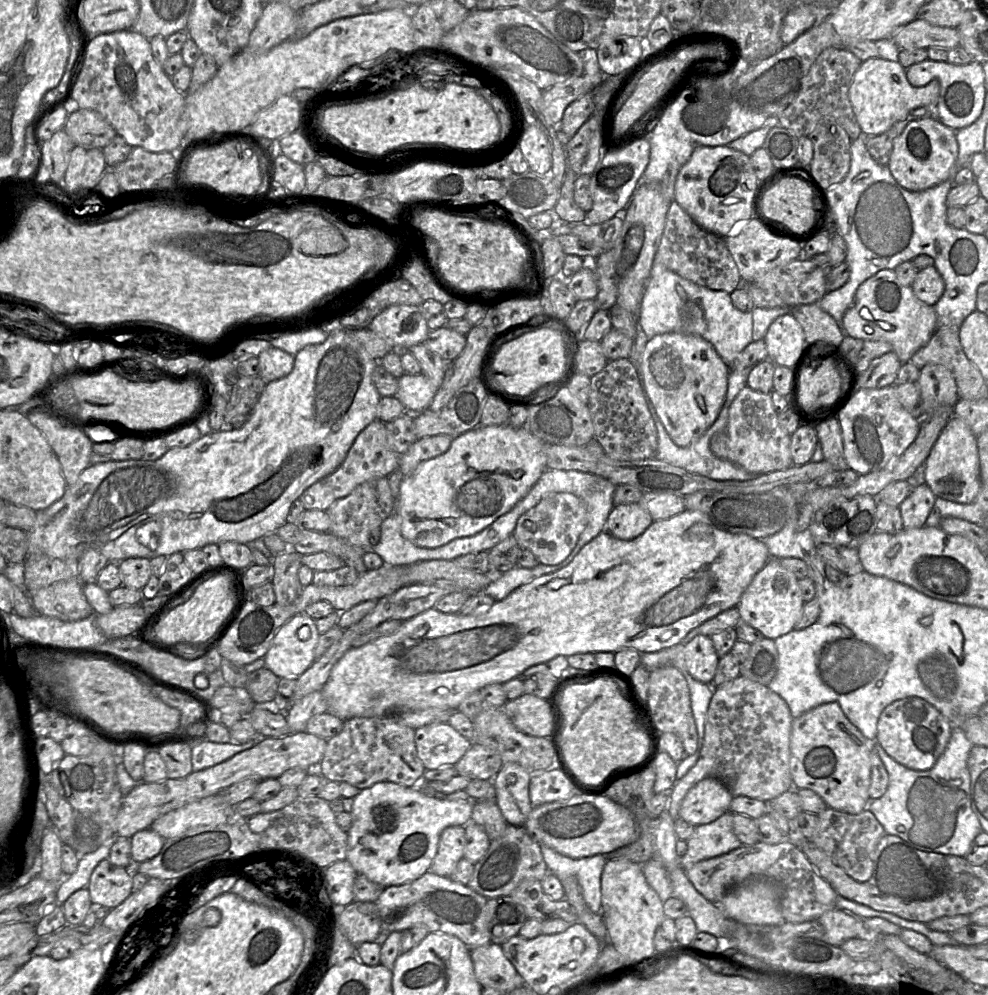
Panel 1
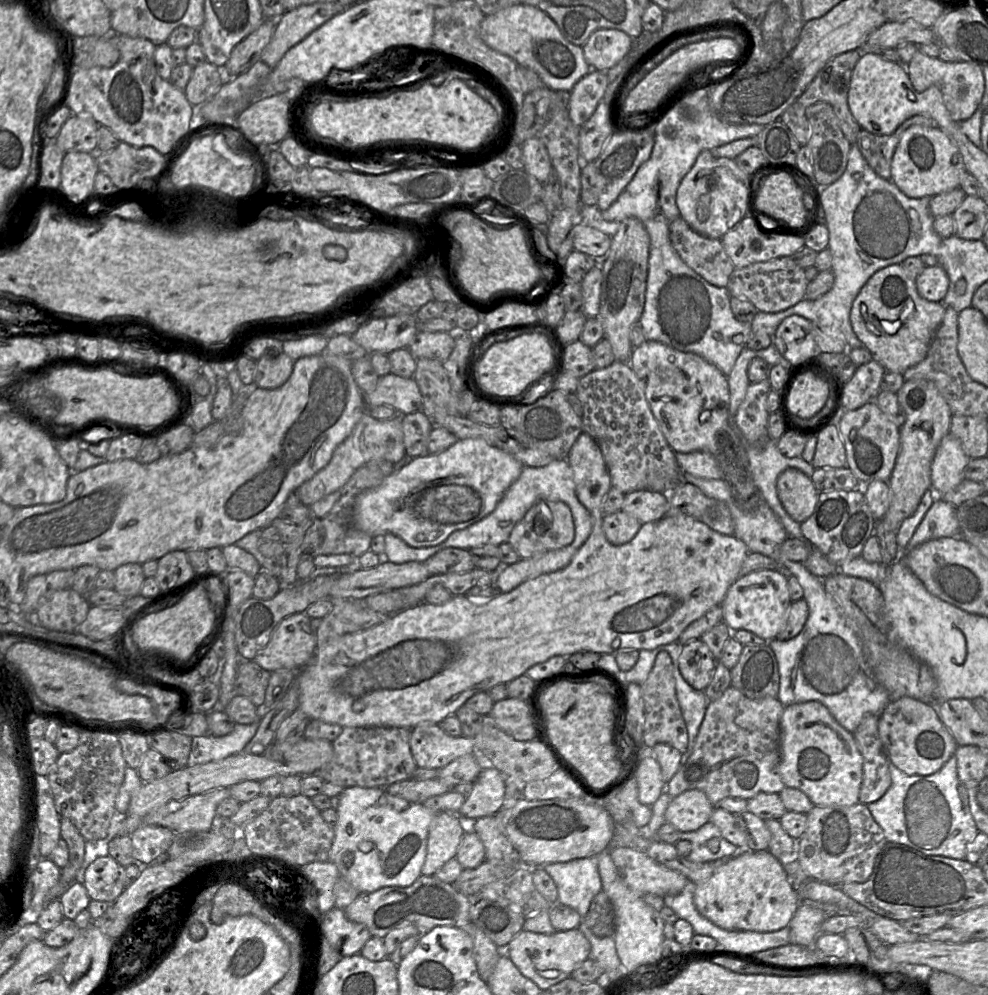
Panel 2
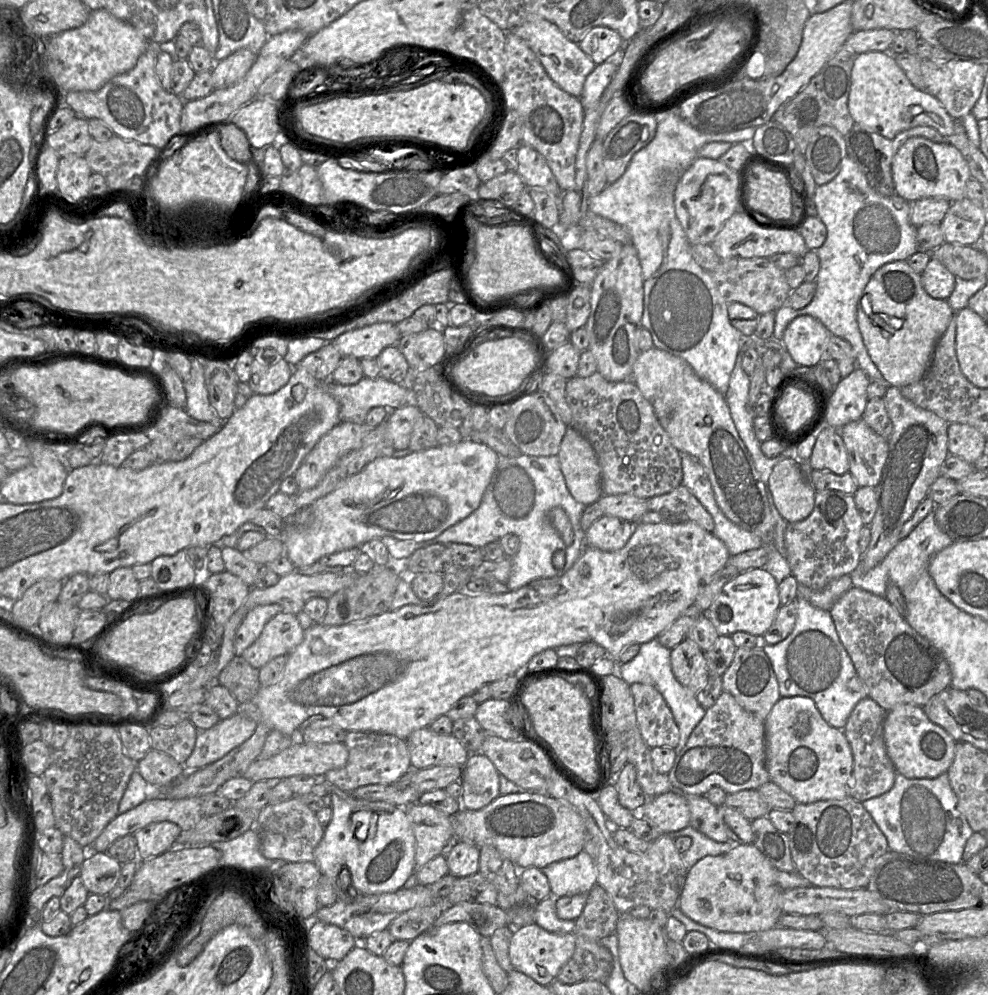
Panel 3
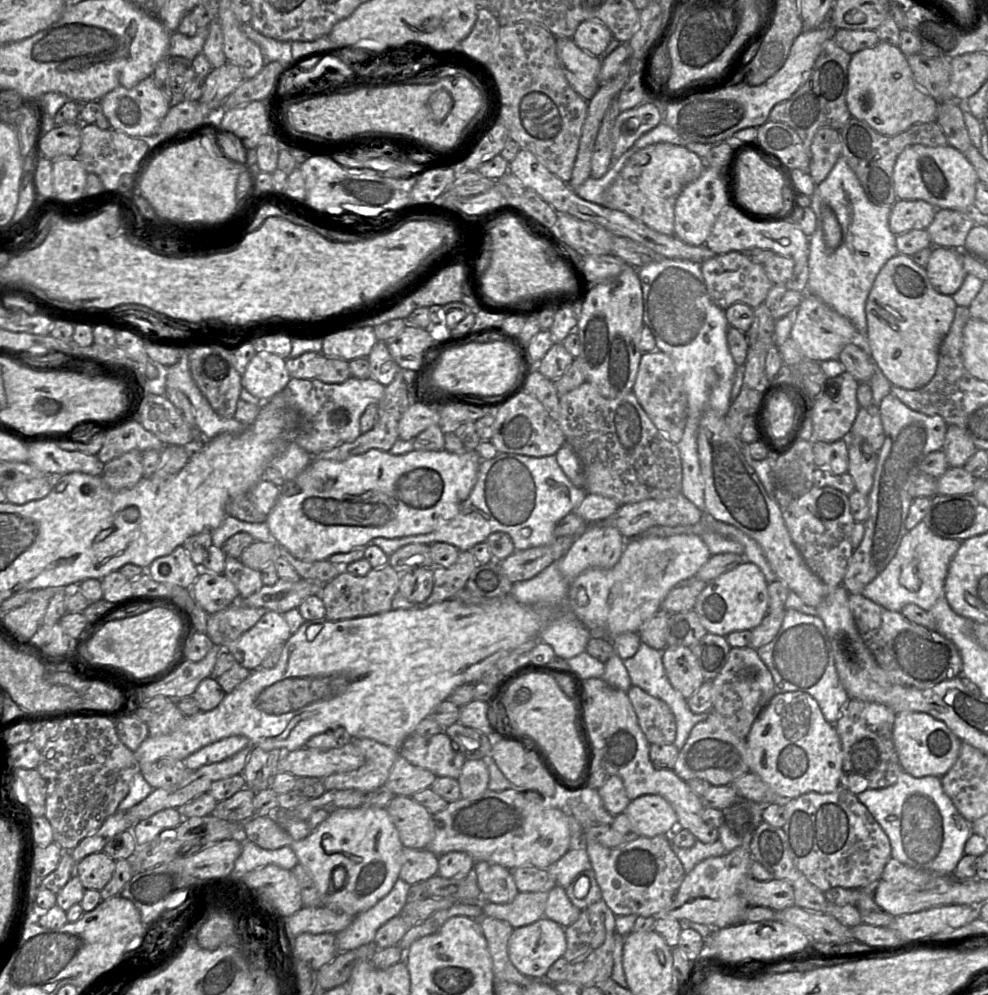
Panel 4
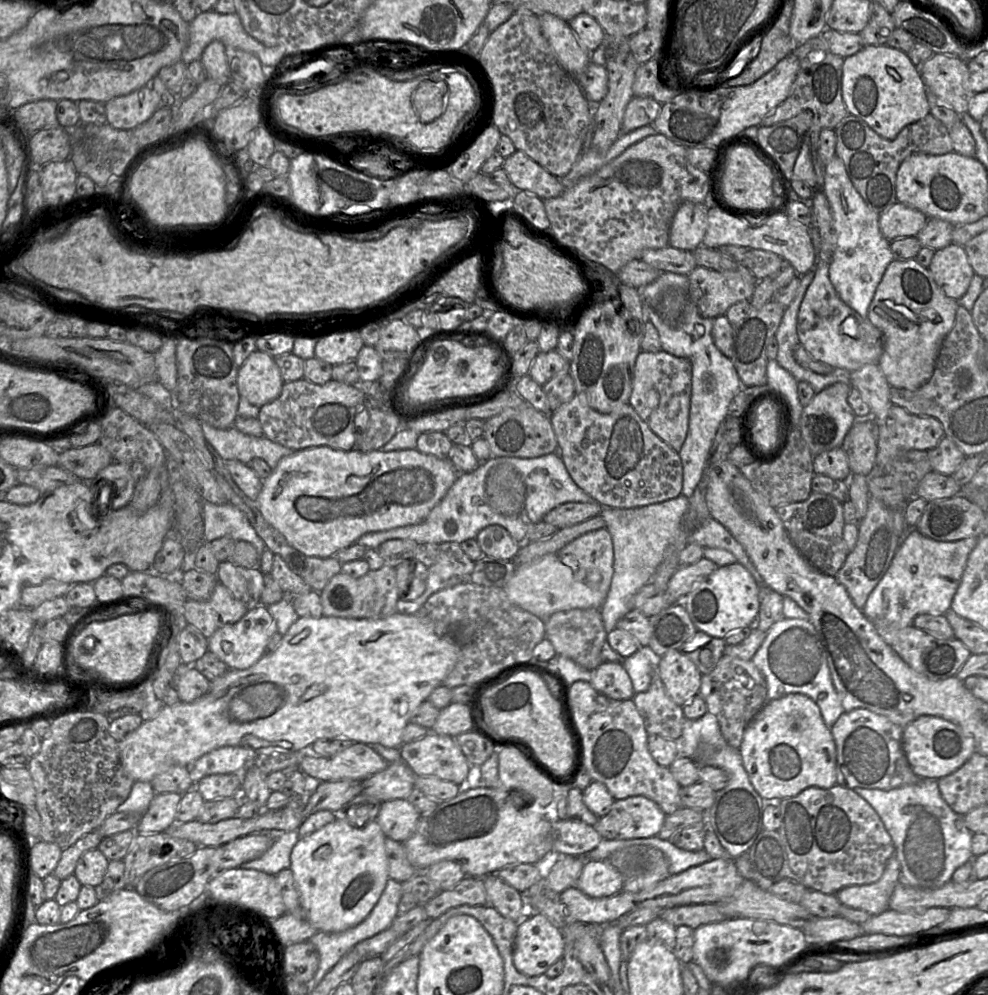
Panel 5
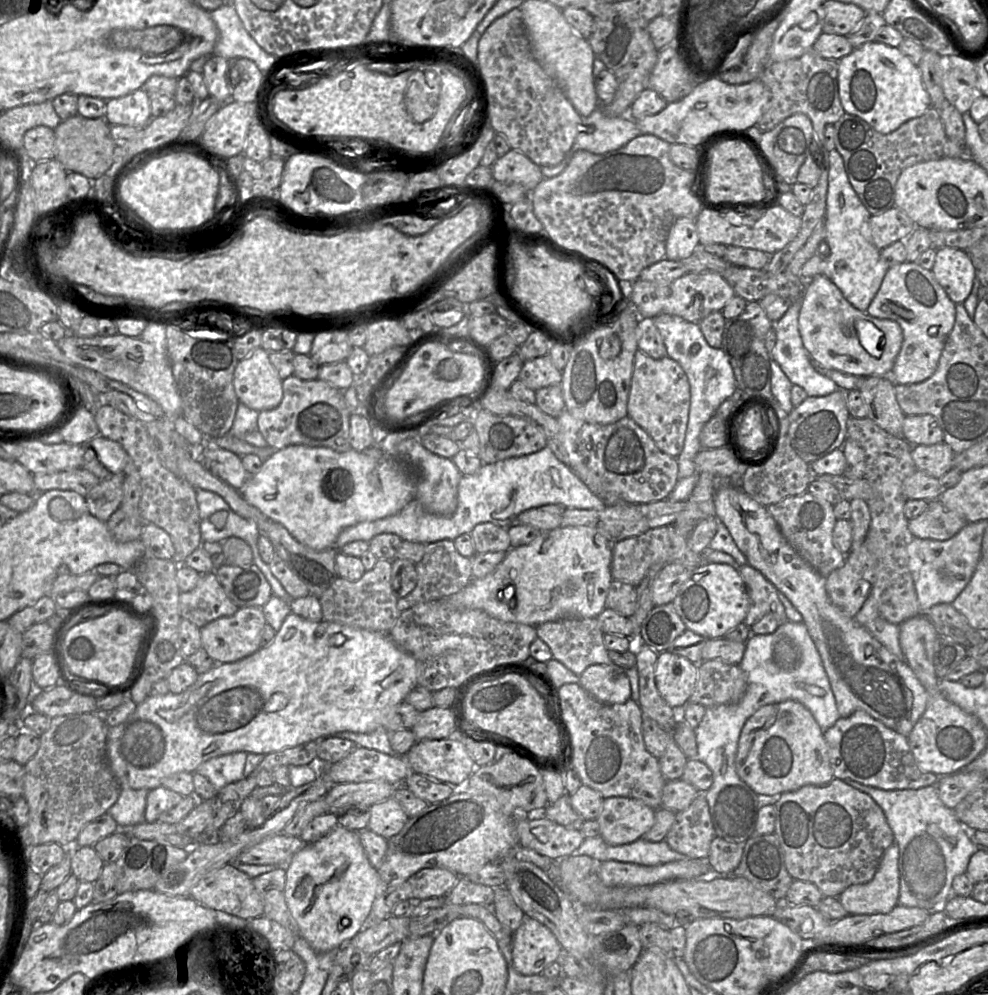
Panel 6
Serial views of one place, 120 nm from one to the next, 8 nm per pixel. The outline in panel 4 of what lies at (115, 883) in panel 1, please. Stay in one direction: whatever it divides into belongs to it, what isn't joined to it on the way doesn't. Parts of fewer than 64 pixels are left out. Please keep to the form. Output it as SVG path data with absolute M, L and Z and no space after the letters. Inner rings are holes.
M103 851L87 855L75 866L84 889L101 891L110 881L116 861Z

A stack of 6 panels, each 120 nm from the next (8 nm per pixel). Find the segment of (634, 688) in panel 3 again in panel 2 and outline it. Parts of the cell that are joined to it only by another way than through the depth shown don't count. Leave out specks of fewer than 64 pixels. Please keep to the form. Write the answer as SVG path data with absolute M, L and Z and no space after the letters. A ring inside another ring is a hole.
M667 652L658 653L647 680L641 684L641 693L644 700L643 750L665 743L684 753L688 748L688 731L676 696L672 660Z

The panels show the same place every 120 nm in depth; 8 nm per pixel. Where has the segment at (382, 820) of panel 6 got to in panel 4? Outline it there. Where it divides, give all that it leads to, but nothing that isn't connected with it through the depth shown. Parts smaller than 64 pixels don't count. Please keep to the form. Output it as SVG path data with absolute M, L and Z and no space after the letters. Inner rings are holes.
M394 796L385 807L403 846L425 849L434 837L433 815L409 796Z

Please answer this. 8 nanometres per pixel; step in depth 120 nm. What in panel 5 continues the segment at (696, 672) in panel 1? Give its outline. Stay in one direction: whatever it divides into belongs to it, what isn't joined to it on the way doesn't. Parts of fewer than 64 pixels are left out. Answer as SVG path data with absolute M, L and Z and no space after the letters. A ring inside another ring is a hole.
M679 650L660 656L658 671L668 695L677 705L683 707L699 695L702 674Z

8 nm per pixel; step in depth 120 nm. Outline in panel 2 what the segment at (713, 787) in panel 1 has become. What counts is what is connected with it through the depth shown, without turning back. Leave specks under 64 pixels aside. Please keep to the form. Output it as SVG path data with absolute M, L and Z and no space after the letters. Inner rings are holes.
M686 790L671 800L665 820L681 832L696 831L710 822L714 808L703 791Z

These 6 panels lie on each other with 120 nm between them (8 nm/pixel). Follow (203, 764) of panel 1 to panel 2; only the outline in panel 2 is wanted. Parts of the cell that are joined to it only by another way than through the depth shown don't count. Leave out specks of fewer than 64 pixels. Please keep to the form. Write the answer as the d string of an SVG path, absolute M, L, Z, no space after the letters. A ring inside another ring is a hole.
M260 721L251 724L235 723L235 727L224 736L196 736L192 738L191 752L187 766L221 760L242 752L256 734Z

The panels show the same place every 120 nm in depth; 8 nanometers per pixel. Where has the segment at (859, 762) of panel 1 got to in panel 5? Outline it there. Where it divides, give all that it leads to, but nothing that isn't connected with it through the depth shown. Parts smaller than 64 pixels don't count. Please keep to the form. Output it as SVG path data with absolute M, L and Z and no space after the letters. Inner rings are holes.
M804 694L767 702L747 726L739 748L749 779L765 799L785 799L809 787L836 785L836 744L817 704Z

